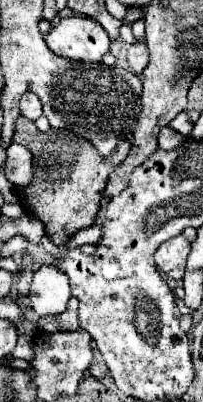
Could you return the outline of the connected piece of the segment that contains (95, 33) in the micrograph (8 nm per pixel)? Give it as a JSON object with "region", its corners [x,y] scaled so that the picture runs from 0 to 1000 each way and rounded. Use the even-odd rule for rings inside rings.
{"region":[[[340,42],[300,47],[222,87],[232,117],[300,142],[360,152],[498,152],[537,127],[537,87],[517,72],[438,42]]]}

